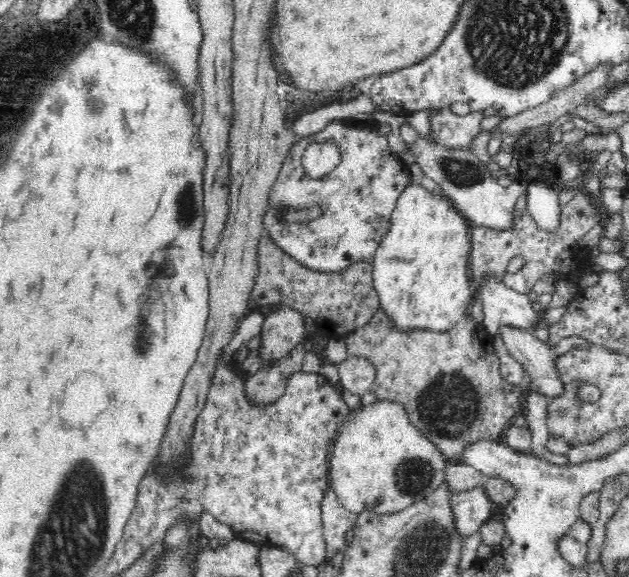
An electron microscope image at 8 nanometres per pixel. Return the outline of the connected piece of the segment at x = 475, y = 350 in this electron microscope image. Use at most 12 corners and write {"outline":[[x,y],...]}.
{"outline":[[378,311],[349,334],[447,460],[500,442],[522,413],[496,336],[470,314],[395,334]]}

